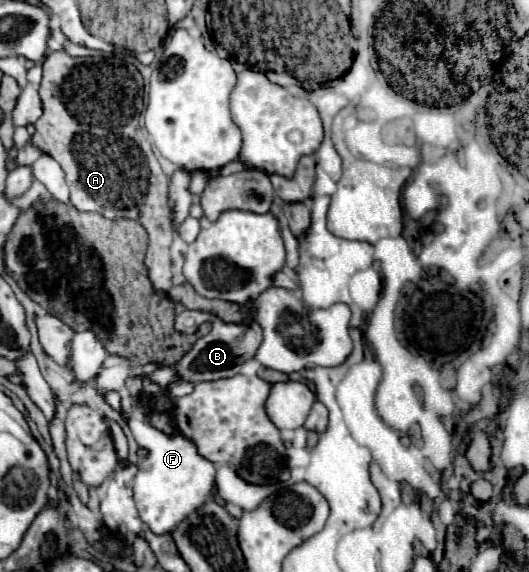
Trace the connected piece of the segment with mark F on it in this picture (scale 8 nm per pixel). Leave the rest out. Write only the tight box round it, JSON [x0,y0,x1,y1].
[127,417,215,535]

